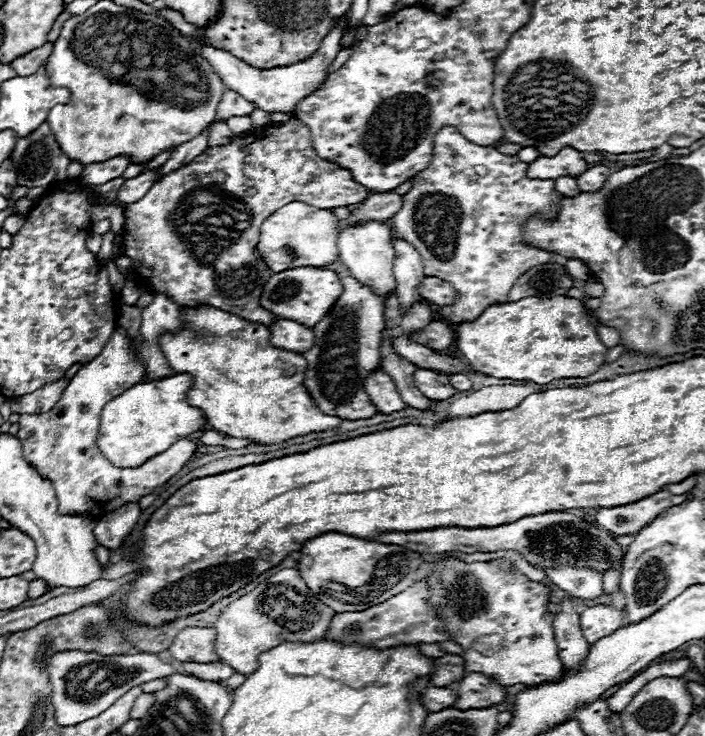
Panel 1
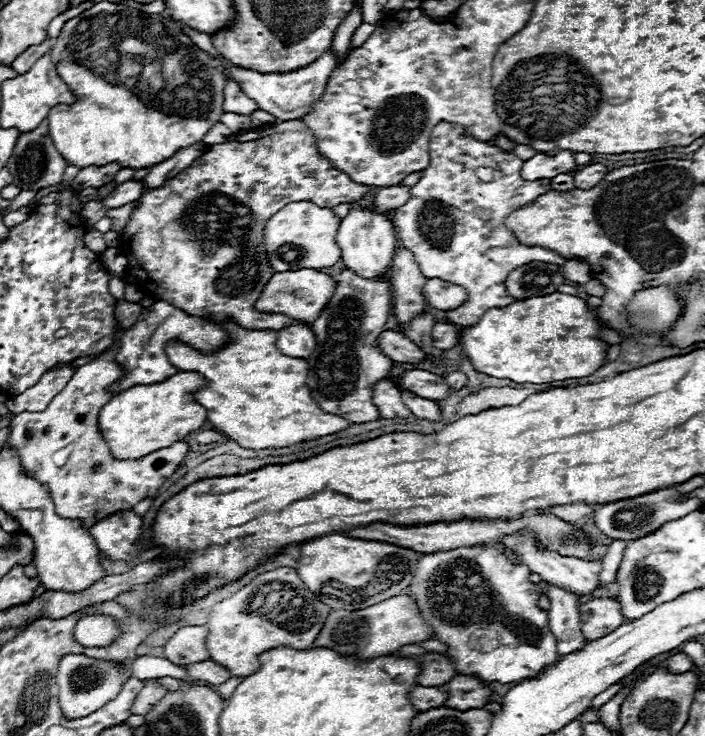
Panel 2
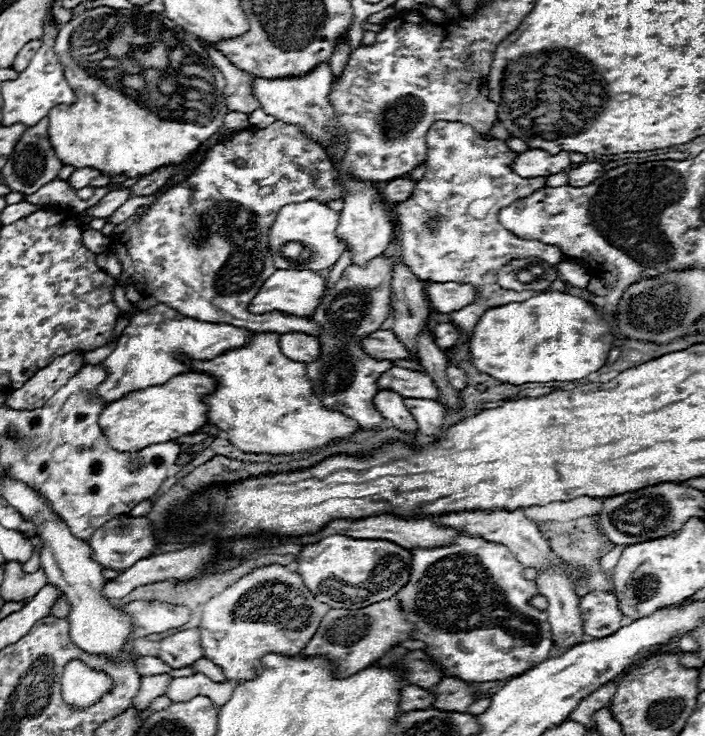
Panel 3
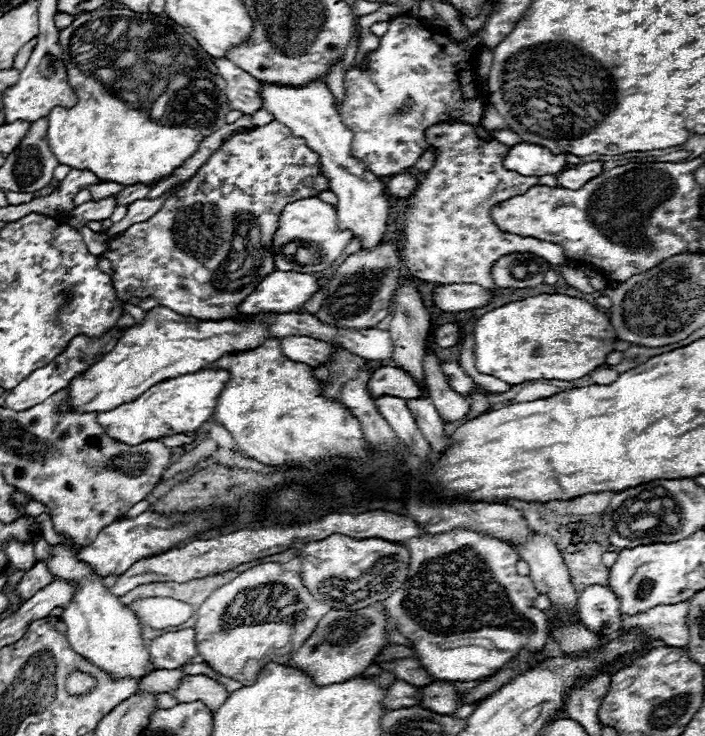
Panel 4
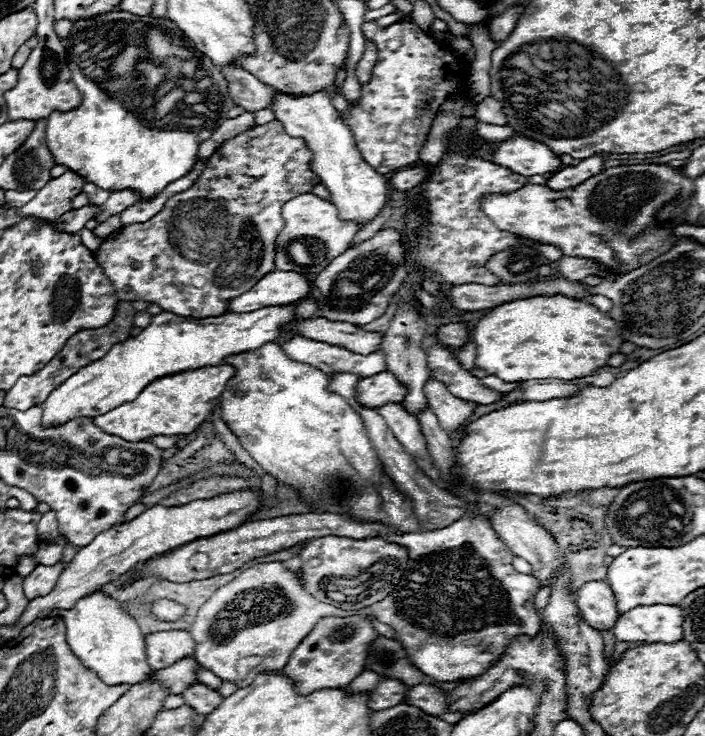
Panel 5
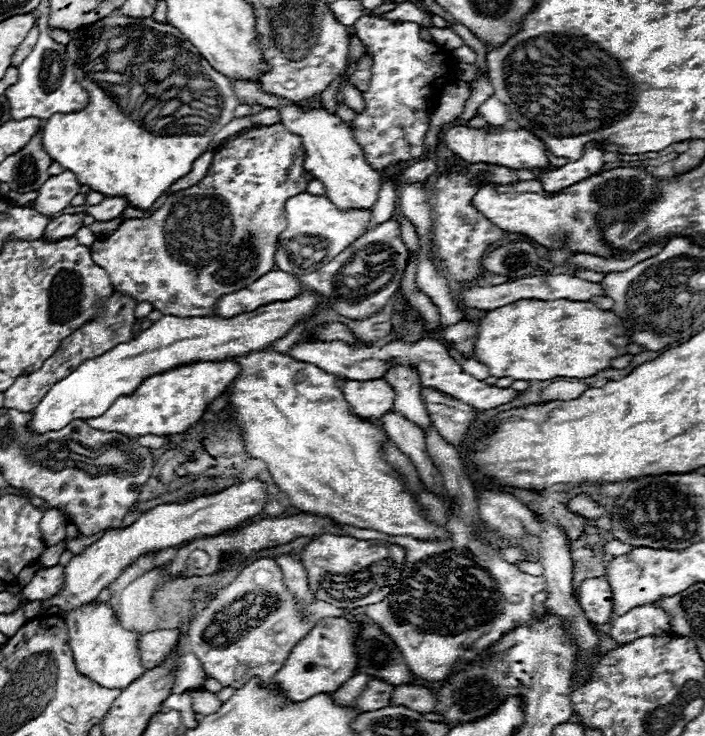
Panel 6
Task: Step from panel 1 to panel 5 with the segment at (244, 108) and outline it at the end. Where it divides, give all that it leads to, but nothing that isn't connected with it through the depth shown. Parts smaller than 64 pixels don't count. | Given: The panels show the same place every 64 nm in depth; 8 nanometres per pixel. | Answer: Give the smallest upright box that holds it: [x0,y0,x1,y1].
[222,66,274,112]

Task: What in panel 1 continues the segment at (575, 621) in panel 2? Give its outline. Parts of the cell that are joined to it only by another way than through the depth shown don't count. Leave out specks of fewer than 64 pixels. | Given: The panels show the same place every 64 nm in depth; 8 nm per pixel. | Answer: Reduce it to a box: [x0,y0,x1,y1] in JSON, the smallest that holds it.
[554,598,590,668]

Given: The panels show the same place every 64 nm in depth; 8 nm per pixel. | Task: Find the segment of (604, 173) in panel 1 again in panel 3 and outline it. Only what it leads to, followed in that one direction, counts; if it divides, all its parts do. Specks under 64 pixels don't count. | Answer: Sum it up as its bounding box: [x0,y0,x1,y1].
[566,162,604,188]

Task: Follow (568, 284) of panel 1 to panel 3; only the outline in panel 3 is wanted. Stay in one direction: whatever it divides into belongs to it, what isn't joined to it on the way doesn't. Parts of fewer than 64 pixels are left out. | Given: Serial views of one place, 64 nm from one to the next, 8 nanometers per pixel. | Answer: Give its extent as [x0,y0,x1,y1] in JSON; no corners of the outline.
[498,258,558,292]

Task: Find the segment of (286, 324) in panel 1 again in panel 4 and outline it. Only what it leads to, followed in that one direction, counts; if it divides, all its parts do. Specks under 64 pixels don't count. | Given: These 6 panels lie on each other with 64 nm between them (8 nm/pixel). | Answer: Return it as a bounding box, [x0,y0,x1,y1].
[282,336,332,368]

